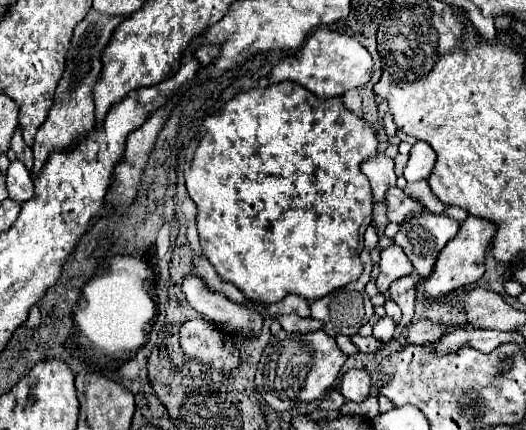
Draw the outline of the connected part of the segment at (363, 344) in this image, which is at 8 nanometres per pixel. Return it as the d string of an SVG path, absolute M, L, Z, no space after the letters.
M358 333L350 337L350 341L364 353L372 353L372 351L378 351L380 349L380 343L374 339L374 337L360 337Z

